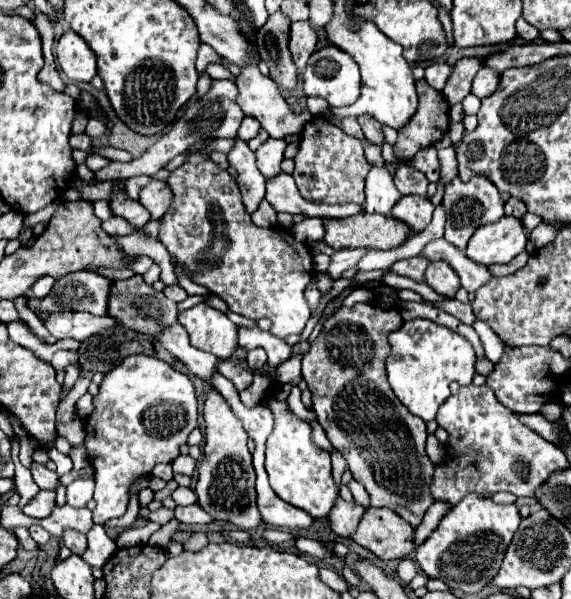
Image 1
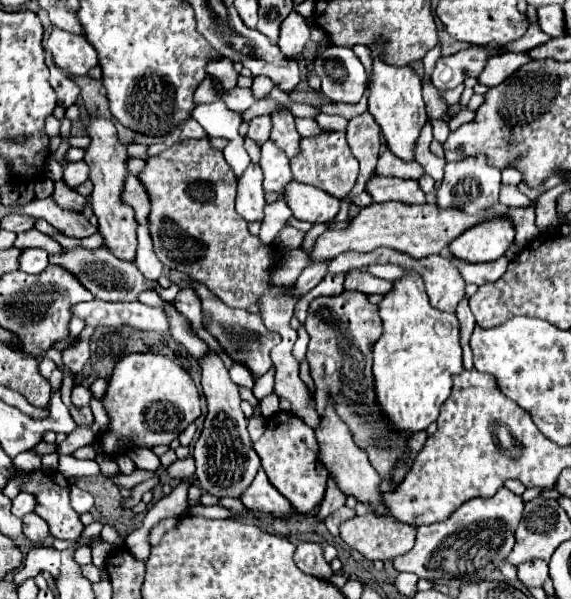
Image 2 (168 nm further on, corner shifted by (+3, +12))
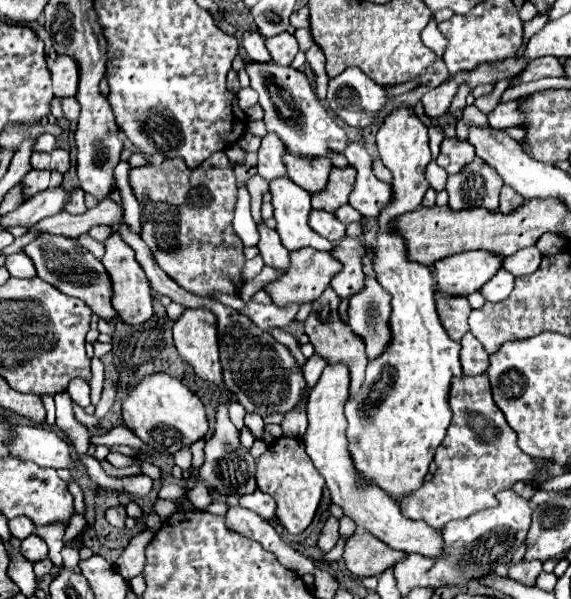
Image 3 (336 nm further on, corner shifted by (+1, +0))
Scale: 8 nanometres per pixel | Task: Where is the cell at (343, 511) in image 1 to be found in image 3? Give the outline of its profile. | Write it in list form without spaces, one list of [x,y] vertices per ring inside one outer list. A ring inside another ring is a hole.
[[[330,516],[330,518],[326,520],[326,524],[324,524],[324,528],[322,528],[320,538],[318,538],[318,546],[320,546],[320,550],[330,552],[330,550],[336,546],[338,538],[340,538],[340,534],[338,534],[338,518]]]

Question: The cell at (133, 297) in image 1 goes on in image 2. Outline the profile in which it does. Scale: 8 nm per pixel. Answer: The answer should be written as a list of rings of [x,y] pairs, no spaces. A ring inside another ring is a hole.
[[[84,246],[62,248],[62,254],[48,254],[48,262],[66,268],[72,276],[78,278],[78,282],[86,290],[90,290],[96,298],[106,302],[134,302],[138,300],[140,292],[154,288],[154,282],[146,280],[134,262],[122,262],[114,254],[106,252],[106,248],[96,248],[96,250],[88,250]]]

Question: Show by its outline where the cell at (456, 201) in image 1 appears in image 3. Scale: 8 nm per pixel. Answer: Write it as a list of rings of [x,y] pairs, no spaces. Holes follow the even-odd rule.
[[[476,158],[474,162],[466,164],[458,174],[448,176],[448,206],[452,210],[486,208],[494,212],[498,210],[500,188],[502,180],[498,172],[492,166],[484,164],[484,160]]]

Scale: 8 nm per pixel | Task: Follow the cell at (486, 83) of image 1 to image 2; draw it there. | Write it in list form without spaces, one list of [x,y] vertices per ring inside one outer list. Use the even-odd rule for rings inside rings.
[[[508,52],[502,56],[494,56],[494,60],[490,60],[490,64],[486,64],[486,68],[482,70],[482,76],[478,78],[478,82],[490,88],[498,86],[502,84],[502,80],[512,76],[518,68],[522,68],[528,62],[532,62],[528,52]]]

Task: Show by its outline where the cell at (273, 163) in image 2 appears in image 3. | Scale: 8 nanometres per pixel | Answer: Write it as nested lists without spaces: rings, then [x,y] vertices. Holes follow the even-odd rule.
[[[280,176],[270,180],[270,194],[276,218],[276,230],[282,238],[282,244],[290,250],[298,250],[304,246],[312,246],[316,250],[332,250],[332,244],[312,232],[308,226],[310,194],[304,192],[298,184],[294,184],[288,176]]]

